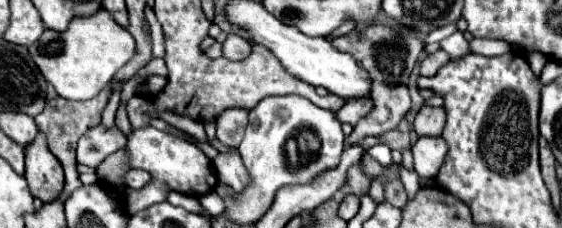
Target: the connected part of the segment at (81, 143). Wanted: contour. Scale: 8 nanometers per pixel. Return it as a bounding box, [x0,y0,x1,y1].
[76,124,126,168]

